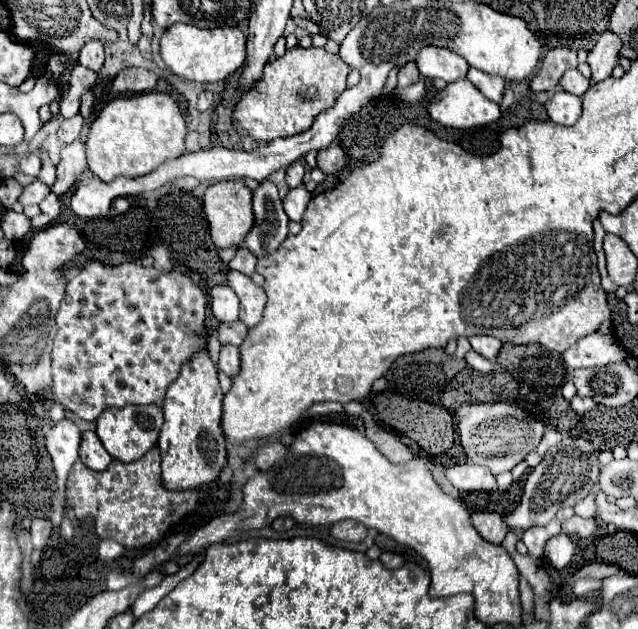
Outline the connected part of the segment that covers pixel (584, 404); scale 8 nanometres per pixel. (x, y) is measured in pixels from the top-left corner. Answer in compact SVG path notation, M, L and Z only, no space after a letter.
M574 395L572 401L570 401L570 405L572 405L572 411L578 413L578 415L584 415L586 411L590 411L590 409L596 407L596 403L590 397L580 397L580 395Z

